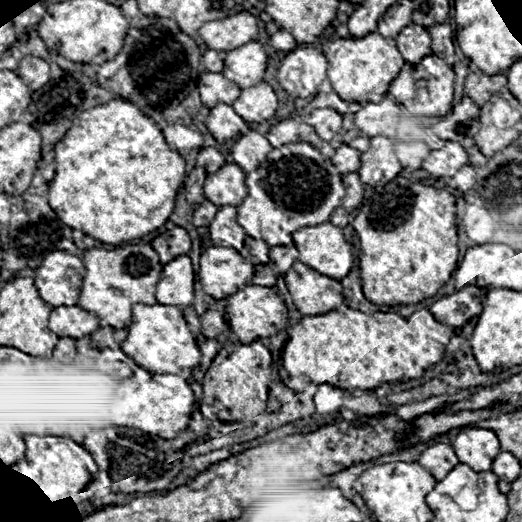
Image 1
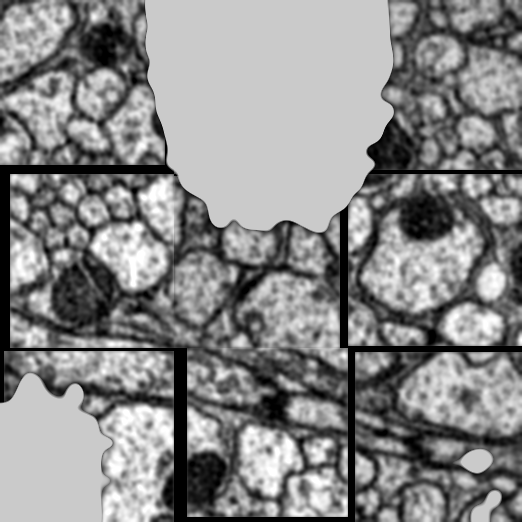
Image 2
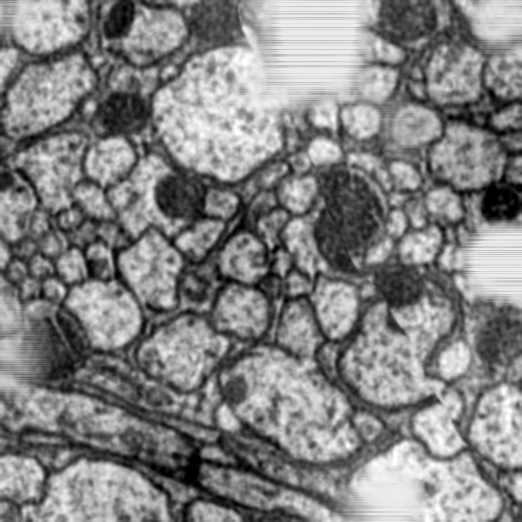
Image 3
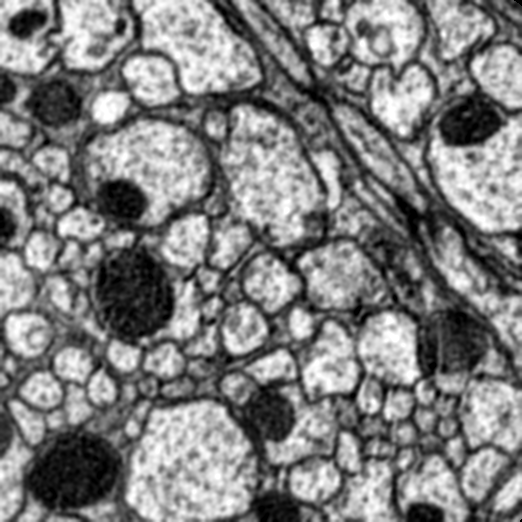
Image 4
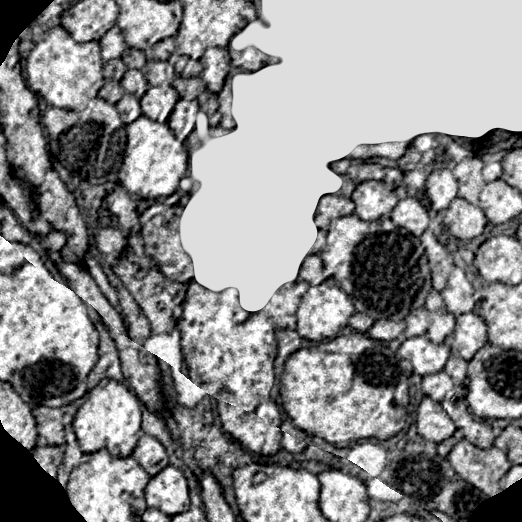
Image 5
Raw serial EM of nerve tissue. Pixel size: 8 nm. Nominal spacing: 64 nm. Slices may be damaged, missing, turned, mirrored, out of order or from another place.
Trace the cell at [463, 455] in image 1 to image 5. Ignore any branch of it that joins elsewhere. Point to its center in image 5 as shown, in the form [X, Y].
[168, 492]

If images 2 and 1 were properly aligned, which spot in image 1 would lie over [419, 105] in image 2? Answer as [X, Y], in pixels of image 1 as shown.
[314, 124]

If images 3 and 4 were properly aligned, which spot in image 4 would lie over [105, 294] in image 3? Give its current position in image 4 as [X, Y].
[383, 364]

